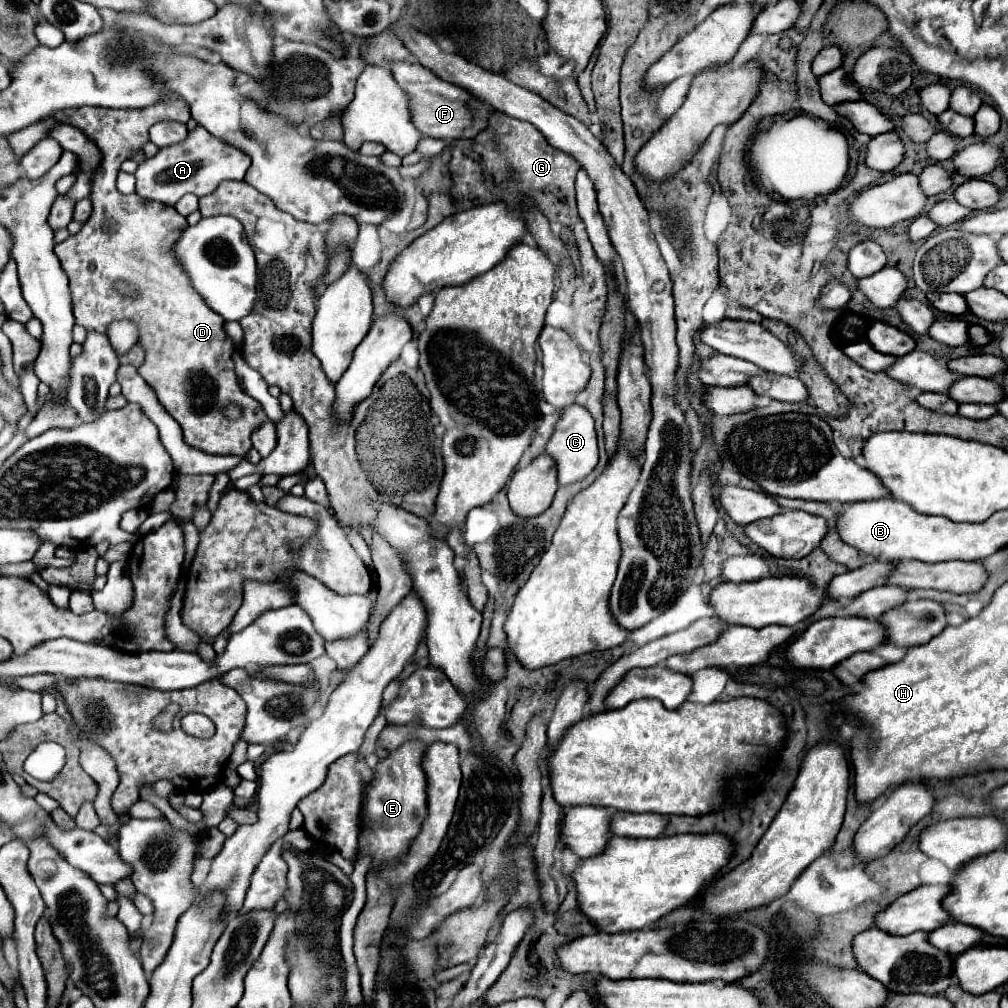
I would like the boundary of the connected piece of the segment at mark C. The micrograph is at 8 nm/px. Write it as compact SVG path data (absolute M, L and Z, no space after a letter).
M570 405L562 411L560 421L546 445L546 453L556 461L558 467L558 483L570 485L580 479L584 479L598 463L598 445L596 445L596 431L594 431L594 419L590 411L582 405Z

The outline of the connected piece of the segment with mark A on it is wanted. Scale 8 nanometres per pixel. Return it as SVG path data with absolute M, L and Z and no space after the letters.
M196 127L188 133L184 143L170 145L158 151L156 157L146 159L136 169L136 193L150 201L160 201L164 205L176 205L186 193L204 197L214 193L216 187L226 179L242 181L246 169L250 167L250 157L240 149L214 139L204 127Z

